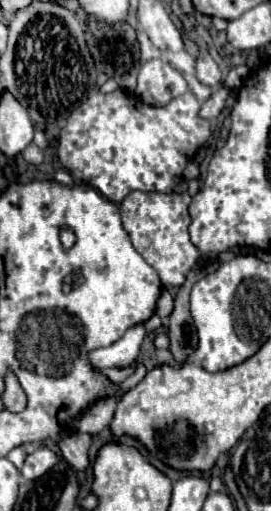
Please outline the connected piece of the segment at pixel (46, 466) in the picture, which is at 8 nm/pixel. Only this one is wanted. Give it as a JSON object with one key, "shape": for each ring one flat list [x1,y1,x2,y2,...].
{"shape":[[39,447,35,453,27,455,27,461,21,469,21,475,27,479,37,479,43,473,47,473,57,461,59,461,57,455,49,447]]}

